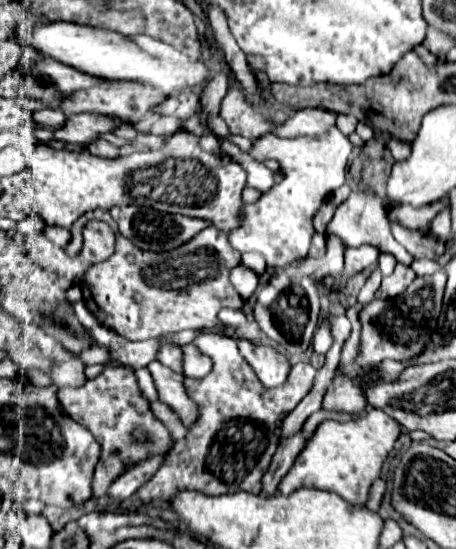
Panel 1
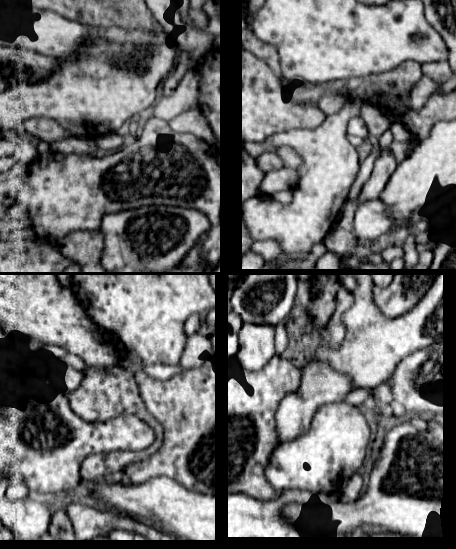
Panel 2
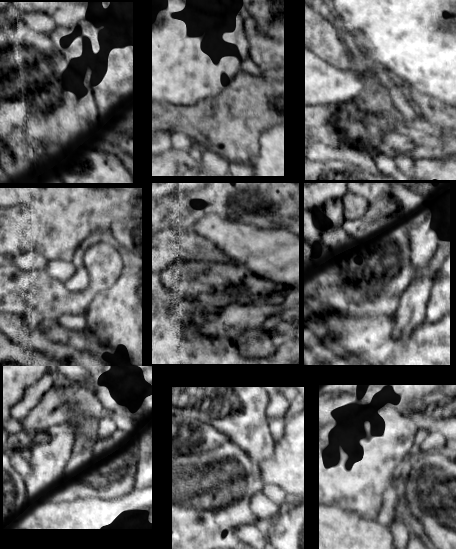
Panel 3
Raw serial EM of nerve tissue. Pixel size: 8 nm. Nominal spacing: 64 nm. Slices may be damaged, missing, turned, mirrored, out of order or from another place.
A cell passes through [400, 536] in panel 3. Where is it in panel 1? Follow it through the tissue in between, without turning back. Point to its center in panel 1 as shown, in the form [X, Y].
[392, 534]

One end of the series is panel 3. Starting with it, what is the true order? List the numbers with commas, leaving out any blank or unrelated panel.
3, 1, 2

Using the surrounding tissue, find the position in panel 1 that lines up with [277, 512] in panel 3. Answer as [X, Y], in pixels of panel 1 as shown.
[253, 288]

